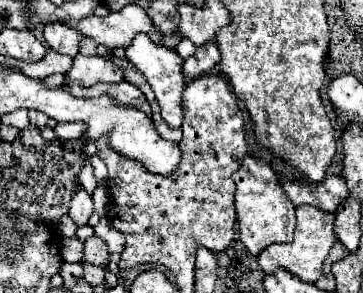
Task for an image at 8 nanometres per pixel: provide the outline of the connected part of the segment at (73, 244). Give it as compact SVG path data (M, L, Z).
M76 236L70 240L60 240L60 254L62 254L64 262L82 262L84 242L80 242Z

